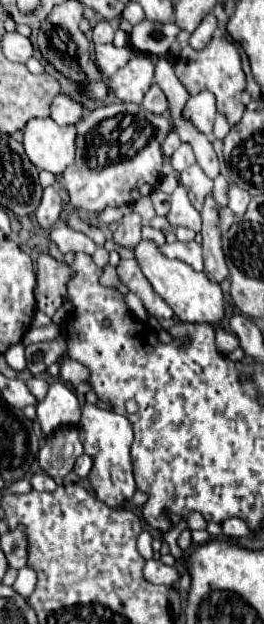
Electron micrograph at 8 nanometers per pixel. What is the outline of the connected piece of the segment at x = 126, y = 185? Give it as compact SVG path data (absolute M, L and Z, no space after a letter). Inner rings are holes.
M122 103L122 105L102 105L98 109L94 109L92 113L84 115L82 121L76 123L76 161L74 165L70 165L62 175L60 175L60 185L68 191L70 195L70 203L74 207L80 209L90 209L90 211L100 211L106 207L114 207L114 205L132 205L136 199L142 199L146 195L150 195L156 187L158 187L158 179L162 173L162 129L158 129L158 115L146 113L144 109L140 109L138 105L132 103ZM118 117L120 119L130 119L128 125L132 129L136 129L134 133L142 135L146 133L146 141L140 145L140 149L136 149L134 155L126 157L118 157L118 161L112 161L110 165L106 165L102 171L92 171L86 167L86 135L90 135L102 121Z

